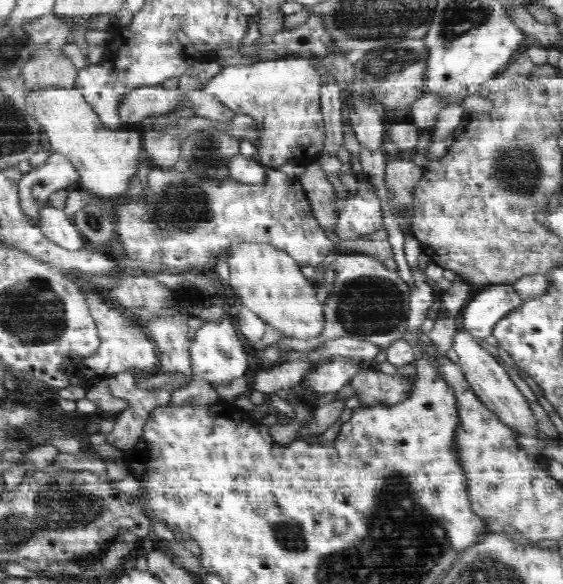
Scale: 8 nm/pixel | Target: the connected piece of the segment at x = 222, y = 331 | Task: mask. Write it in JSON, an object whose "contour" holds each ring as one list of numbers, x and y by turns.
{"contour":[[226,313,222,321,217,323,203,322,201,329,195,332,195,337,189,349,192,375,200,377,199,380,207,382,212,387,230,384,237,377,246,375,248,365,250,365,248,354,251,351,236,334,236,322]]}

